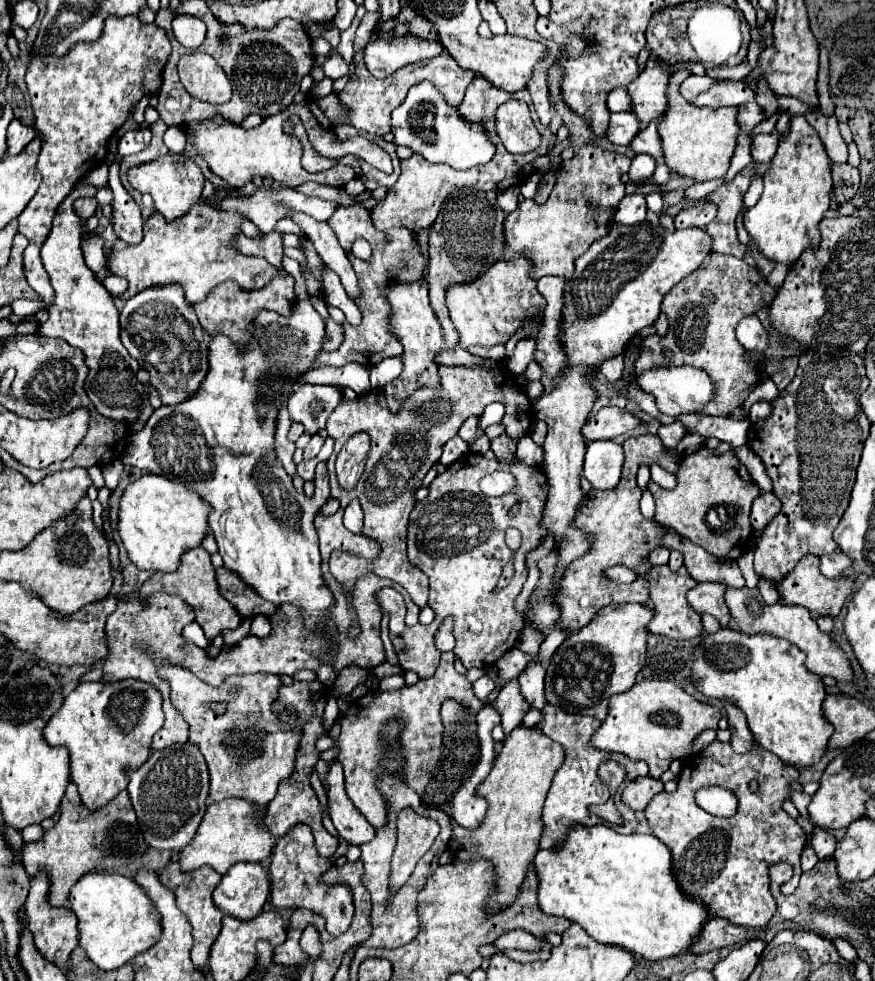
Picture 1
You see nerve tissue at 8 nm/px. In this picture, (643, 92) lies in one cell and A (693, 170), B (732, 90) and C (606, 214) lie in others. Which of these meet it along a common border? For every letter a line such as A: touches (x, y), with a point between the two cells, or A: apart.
A: touches (666, 95)
B: apart
C: apart

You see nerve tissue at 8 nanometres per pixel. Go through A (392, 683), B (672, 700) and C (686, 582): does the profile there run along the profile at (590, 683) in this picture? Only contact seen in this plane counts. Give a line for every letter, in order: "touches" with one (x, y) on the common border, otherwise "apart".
A: apart
B: touches (617, 694)
C: touches (651, 618)

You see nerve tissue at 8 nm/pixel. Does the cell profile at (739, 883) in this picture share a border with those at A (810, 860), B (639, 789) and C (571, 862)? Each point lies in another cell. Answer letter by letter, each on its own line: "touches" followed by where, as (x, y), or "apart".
A: touches (799, 859)
B: touches (651, 798)
C: touches (676, 879)

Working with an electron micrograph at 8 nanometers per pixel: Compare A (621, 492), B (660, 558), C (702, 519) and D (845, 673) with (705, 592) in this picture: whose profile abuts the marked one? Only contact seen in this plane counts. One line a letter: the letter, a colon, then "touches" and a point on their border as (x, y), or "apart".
A: apart
B: apart
C: apart
D: touches (727, 606)

